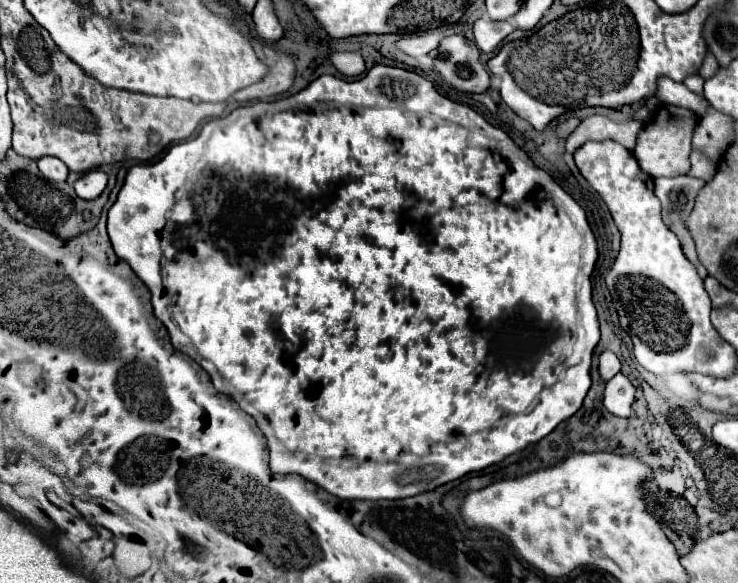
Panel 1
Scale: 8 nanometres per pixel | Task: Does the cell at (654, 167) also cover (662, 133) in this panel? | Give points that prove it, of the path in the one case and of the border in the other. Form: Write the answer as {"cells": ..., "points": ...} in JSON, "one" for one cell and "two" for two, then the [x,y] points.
{"cells":"one","points":[[653,166]]}

